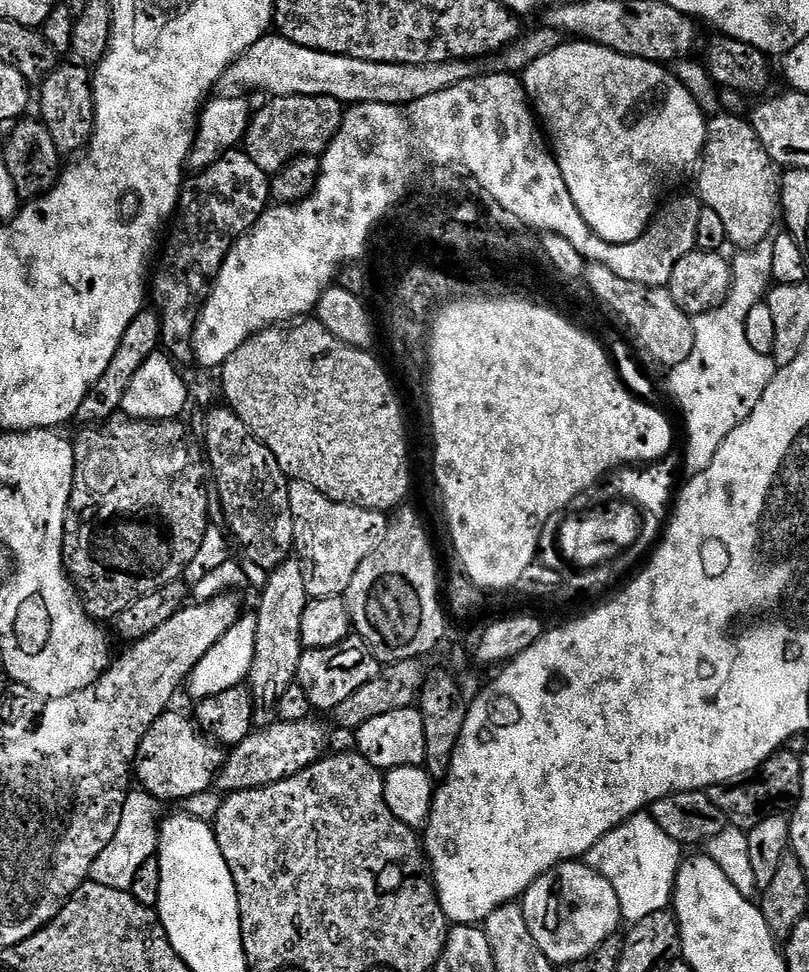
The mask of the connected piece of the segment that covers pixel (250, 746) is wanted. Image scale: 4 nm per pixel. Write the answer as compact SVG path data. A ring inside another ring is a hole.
M316 718L273 722L268 727L252 731L229 751L224 765L215 777L215 789L217 787L220 793L227 794L261 788L273 784L275 780L284 780L315 764L327 753L324 752L327 748L328 732Z

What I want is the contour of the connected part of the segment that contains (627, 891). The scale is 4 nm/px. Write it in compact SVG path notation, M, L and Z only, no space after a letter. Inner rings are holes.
M650 814L631 816L608 833L608 869L606 875L612 885L622 893L622 916L628 922L648 922L655 912L671 905L676 891L676 876L682 863L681 845L658 826Z

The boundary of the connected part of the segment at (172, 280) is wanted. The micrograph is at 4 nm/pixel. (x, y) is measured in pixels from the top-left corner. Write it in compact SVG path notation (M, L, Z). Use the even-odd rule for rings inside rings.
M225 150L220 153L220 157L214 161L213 164L209 164L207 168L203 169L199 173L200 176L196 180L196 185L192 188L192 193L185 195L183 199L181 199L178 205L178 212L180 216L180 221L176 224L176 229L172 232L172 241L168 244L168 264L169 268L165 270L164 273L161 274L160 277L155 277L154 283L151 285L150 292L156 295L156 305L154 305L155 311L159 313L160 318L160 330L165 341L168 340L172 344L180 344L183 340L191 341L193 339L196 323L200 318L200 311L204 306L205 300L208 299L209 294L212 292L212 286L216 283L216 276L220 273L220 268L224 265L224 259L228 256L228 252L231 248L236 245L236 241L240 239L240 237L246 235L247 232L250 231L256 224L256 220L261 216L265 210L269 207L270 204L270 194L271 194L271 184L272 181L270 176L264 173L262 170L258 168L257 163L250 158L244 150Z

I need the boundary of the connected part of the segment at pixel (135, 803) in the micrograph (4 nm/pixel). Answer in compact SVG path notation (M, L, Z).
M140 788L129 791L126 802L123 804L118 832L111 840L108 850L103 851L95 860L94 866L91 867L90 878L93 883L124 891L131 889L133 880L138 877L141 866L146 860L155 857L159 849L159 820L163 812L158 800L155 795Z

